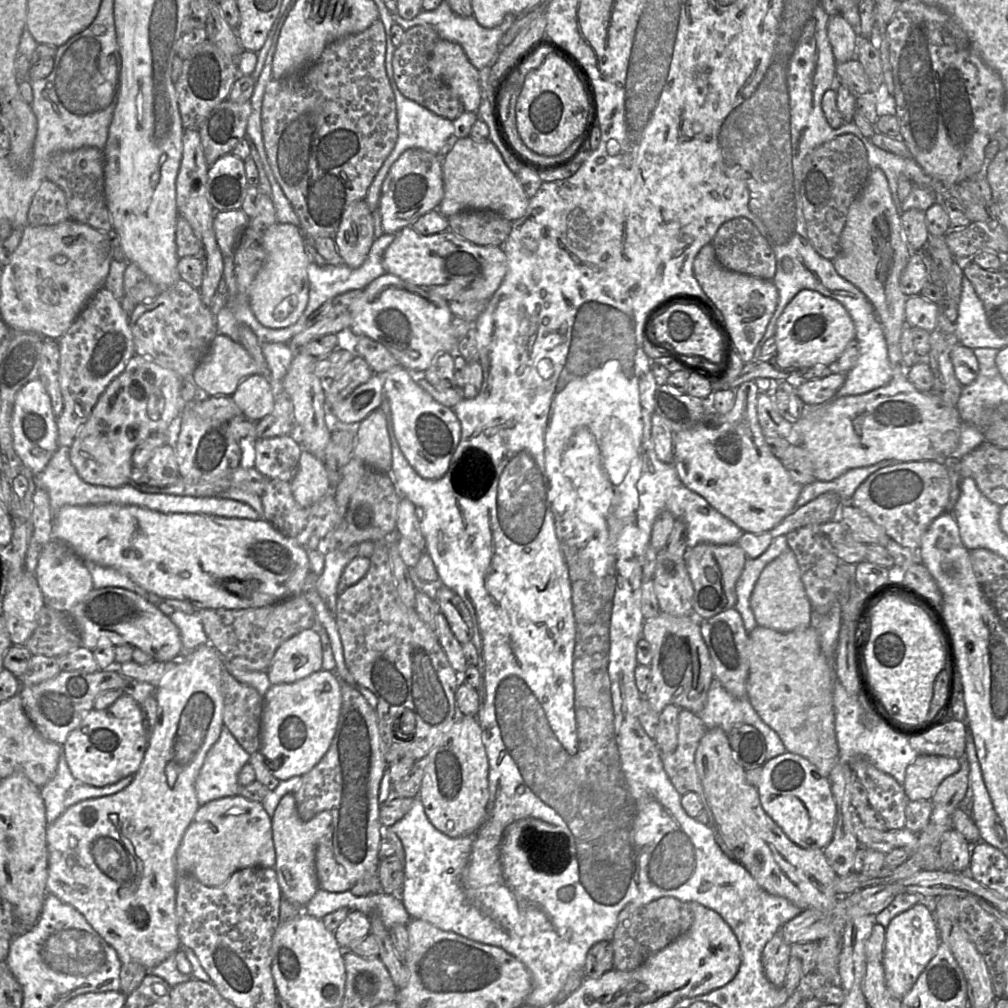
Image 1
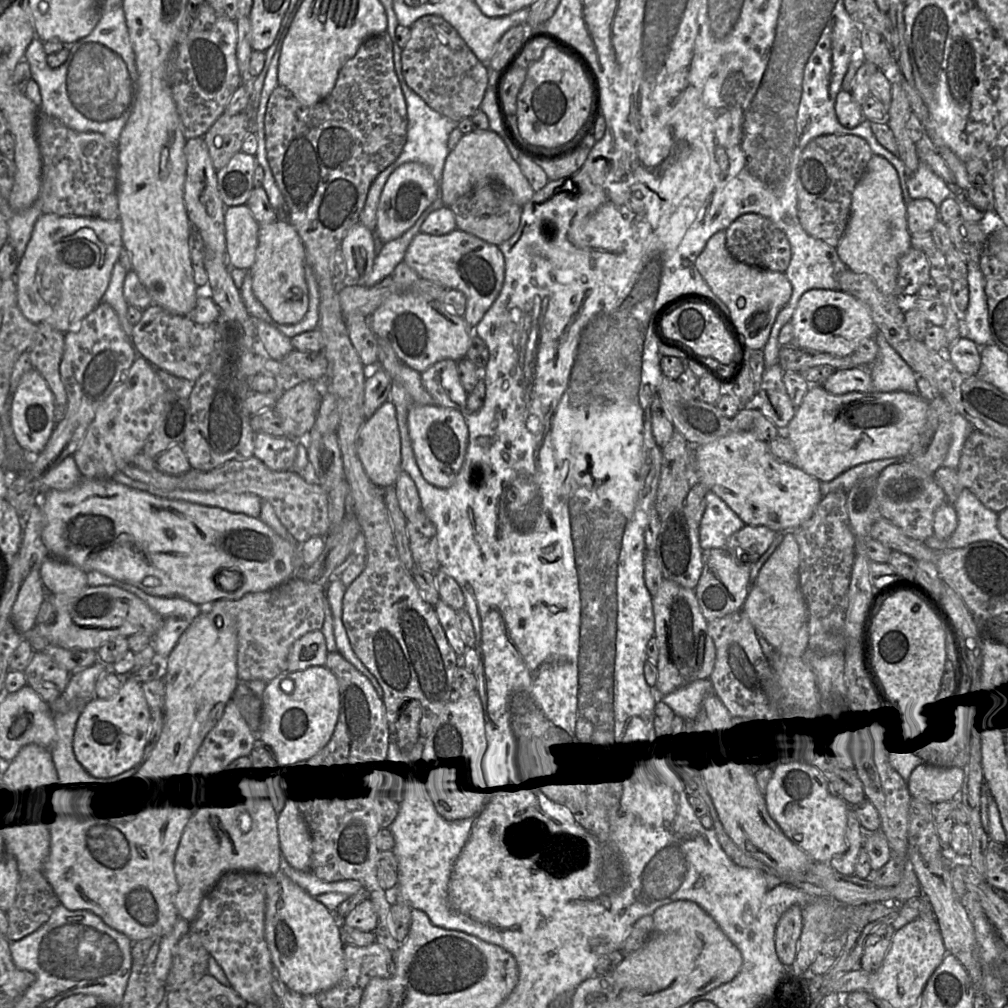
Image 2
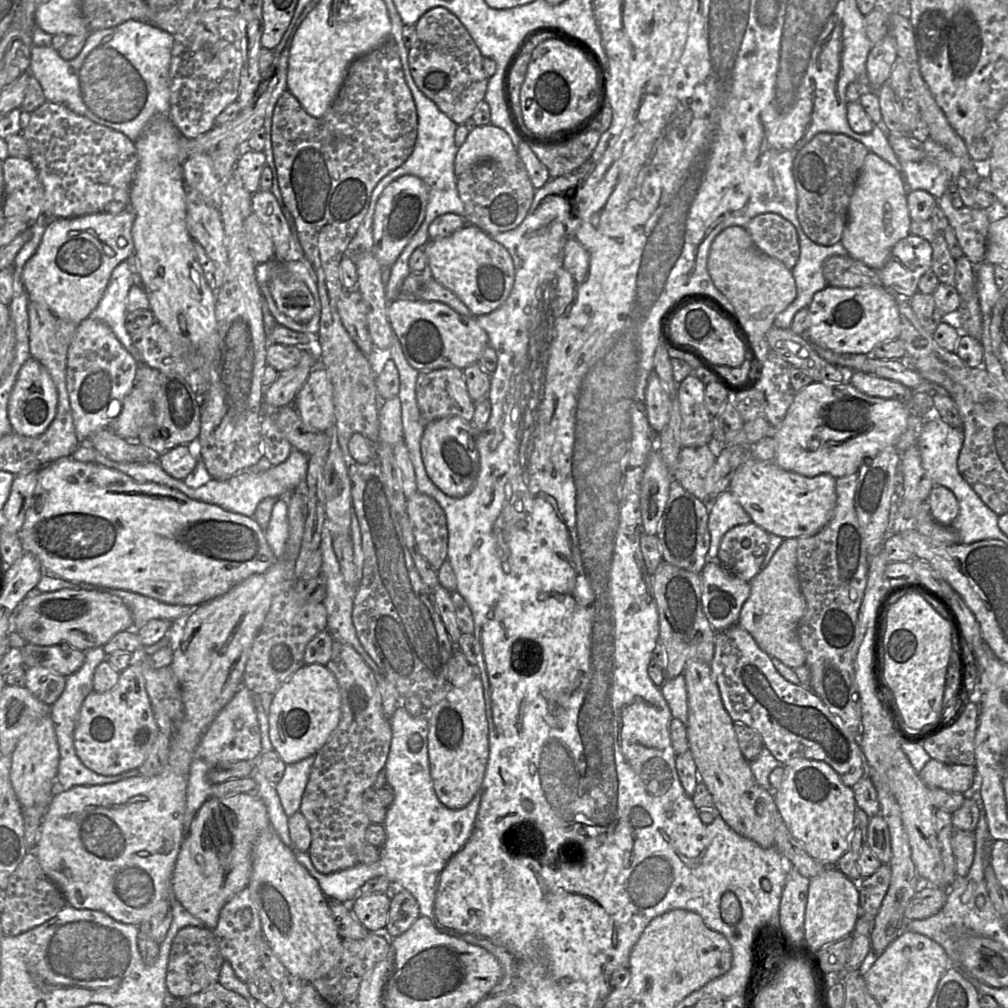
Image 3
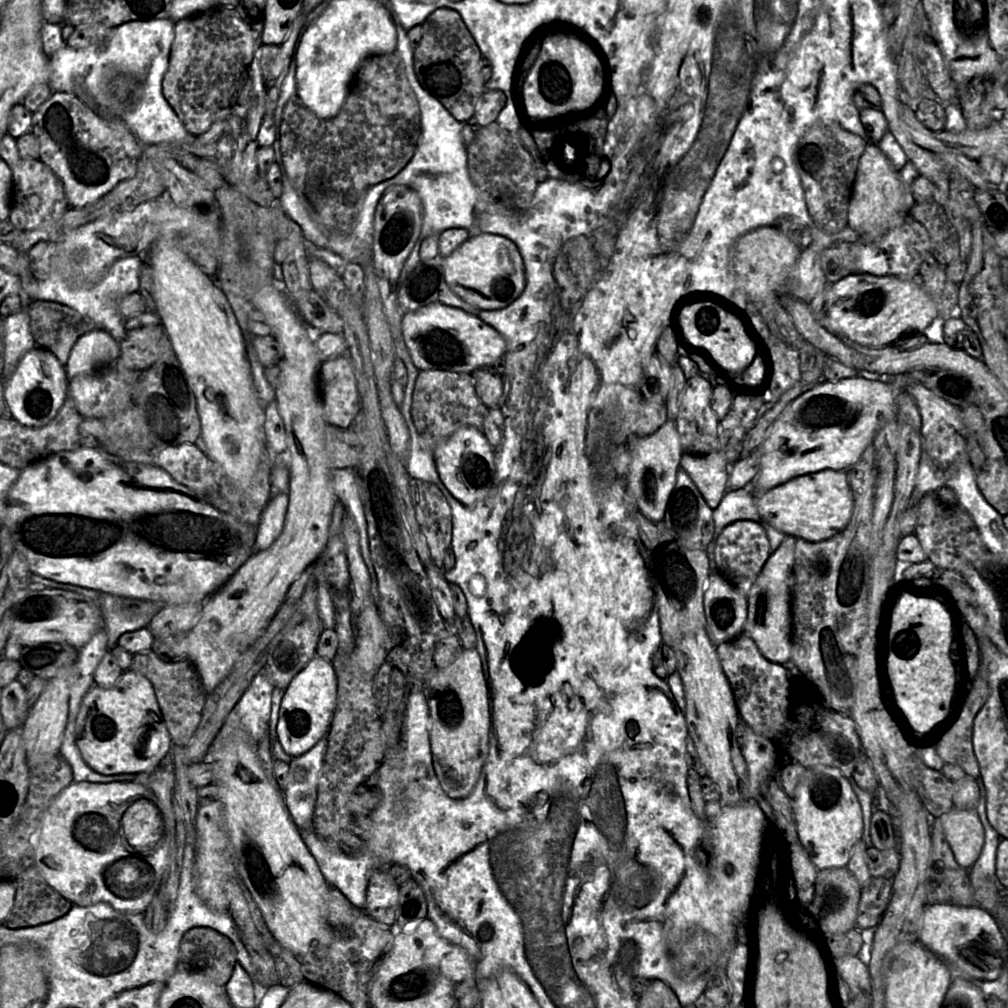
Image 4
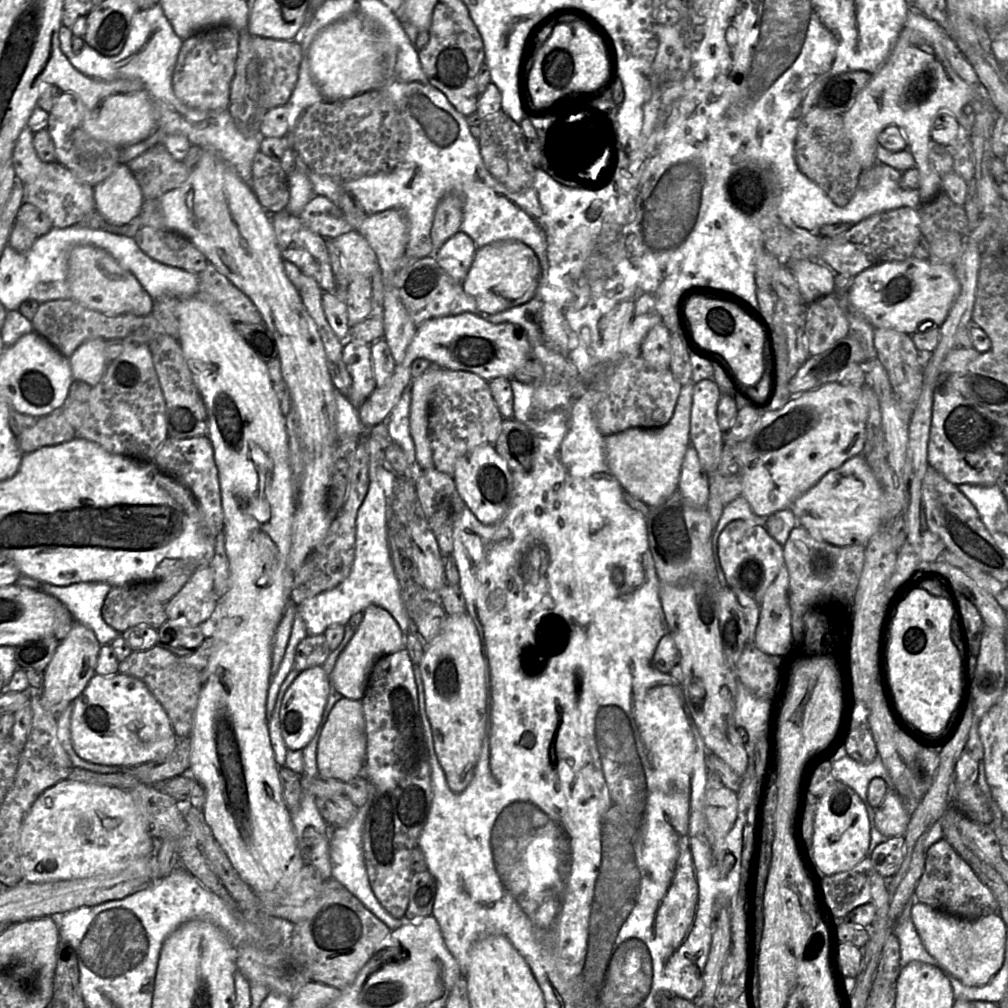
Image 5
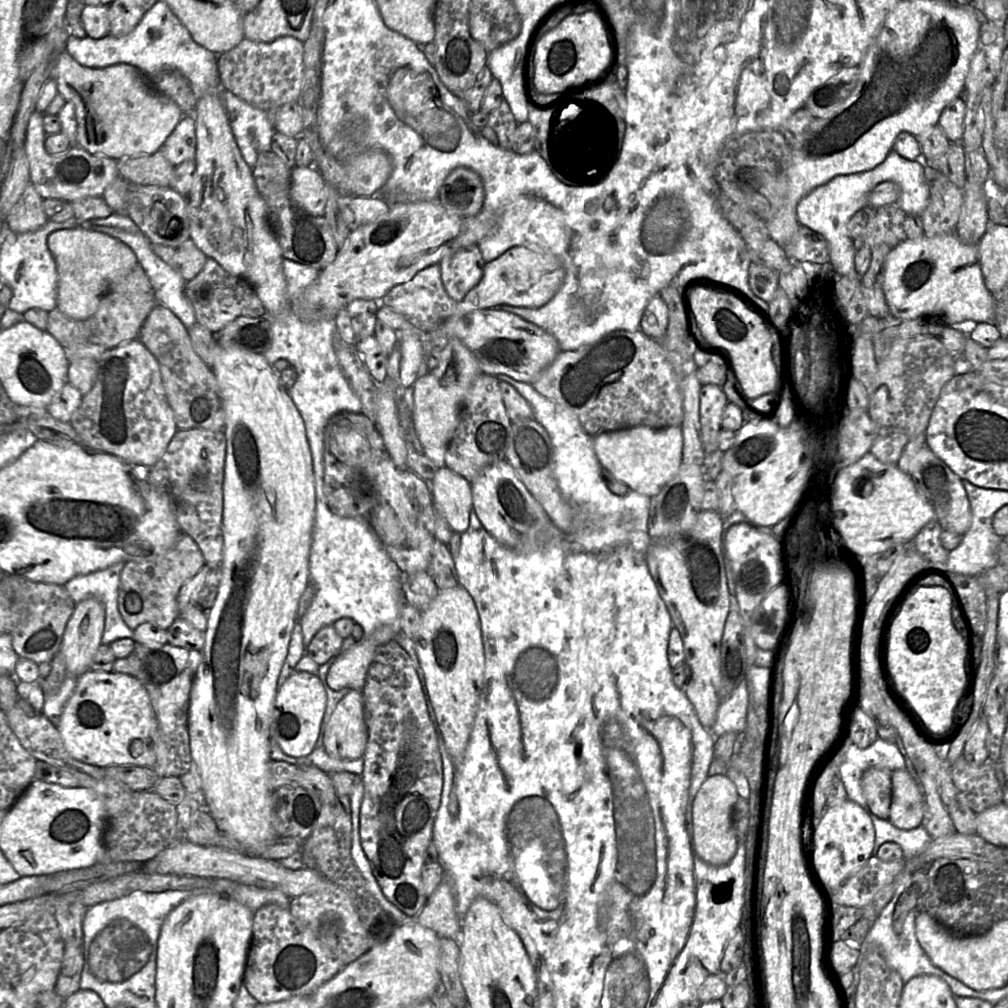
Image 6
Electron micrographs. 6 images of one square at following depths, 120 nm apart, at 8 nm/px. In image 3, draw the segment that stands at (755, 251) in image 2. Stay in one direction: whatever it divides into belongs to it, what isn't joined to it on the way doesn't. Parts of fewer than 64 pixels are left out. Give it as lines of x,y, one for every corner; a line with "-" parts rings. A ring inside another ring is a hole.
763,213
752,218
744,227
759,251
779,260
790,270
795,267
800,245
791,222
776,213

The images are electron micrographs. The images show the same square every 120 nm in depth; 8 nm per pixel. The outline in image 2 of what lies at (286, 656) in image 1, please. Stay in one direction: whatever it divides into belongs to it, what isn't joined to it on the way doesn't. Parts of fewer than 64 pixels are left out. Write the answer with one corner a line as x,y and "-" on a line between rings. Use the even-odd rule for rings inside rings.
321,630
306,633
296,640
288,655
287,671
300,671
310,666
325,666
327,645

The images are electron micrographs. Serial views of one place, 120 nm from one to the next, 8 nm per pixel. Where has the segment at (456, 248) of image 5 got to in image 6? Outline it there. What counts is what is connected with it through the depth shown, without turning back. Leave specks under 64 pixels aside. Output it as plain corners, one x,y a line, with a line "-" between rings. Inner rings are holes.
478,245
457,249
438,263
442,284
447,294
460,302
482,279
485,260

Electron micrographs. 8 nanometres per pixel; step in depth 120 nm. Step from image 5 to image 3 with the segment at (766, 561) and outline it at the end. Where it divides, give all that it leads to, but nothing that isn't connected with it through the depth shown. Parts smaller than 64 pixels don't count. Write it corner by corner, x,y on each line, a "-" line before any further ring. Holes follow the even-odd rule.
755,524
736,525
722,537
717,561
730,573
751,582
762,569
769,533

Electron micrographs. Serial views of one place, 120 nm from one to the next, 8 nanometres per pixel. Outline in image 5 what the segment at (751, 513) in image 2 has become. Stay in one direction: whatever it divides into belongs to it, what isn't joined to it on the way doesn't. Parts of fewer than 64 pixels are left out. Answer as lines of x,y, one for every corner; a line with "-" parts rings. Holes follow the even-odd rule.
861,454
826,473
818,483
797,498
790,509
798,524
814,538
836,546
866,546
883,525
882,489

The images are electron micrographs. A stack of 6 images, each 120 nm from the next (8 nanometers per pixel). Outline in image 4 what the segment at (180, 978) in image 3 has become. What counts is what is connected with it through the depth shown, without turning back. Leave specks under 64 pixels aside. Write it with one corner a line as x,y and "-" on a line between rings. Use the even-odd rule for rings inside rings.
191,928
181,939
178,969
199,972
216,985
225,986
236,963
233,943
214,929

